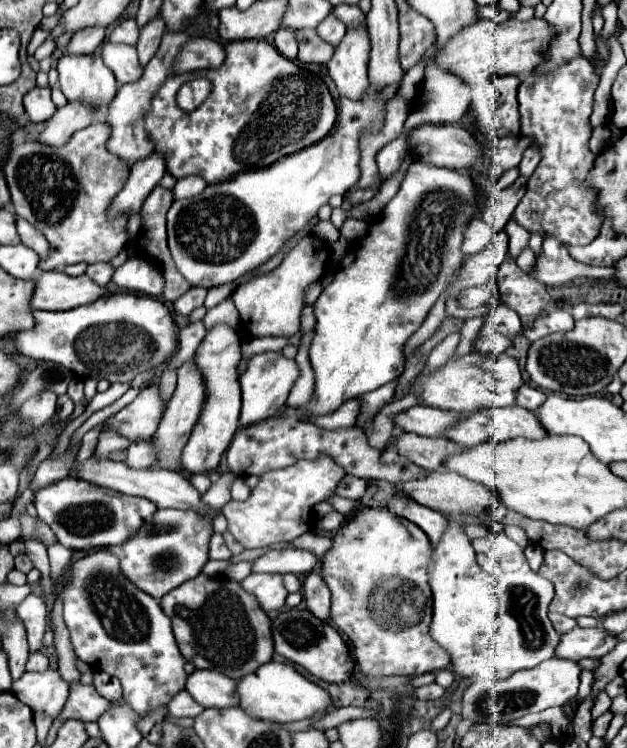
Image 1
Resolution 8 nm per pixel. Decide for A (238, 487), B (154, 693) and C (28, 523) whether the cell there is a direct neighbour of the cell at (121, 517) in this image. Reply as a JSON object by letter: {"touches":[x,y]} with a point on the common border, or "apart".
{"A":"apart","B":{"touches":[96,550]},"C":{"touches":[48,527]}}

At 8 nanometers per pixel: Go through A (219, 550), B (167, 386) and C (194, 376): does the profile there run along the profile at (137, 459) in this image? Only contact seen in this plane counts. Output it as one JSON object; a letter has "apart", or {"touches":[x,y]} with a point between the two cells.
{"A":"apart","B":"apart","C":{"touches":[156,451]}}

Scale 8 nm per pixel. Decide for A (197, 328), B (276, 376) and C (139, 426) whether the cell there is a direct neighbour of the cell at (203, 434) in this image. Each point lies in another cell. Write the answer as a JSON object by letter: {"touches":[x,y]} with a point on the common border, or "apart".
{"A":{"touches":[199,344]},"B":{"touches":[240,401]},"C":"apart"}

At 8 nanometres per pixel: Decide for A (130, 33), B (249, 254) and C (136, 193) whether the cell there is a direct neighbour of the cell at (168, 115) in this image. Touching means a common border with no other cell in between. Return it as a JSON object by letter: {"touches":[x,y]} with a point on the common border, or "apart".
{"A":"apart","B":{"touches":[282,157]},"C":{"touches":[164,158]}}

